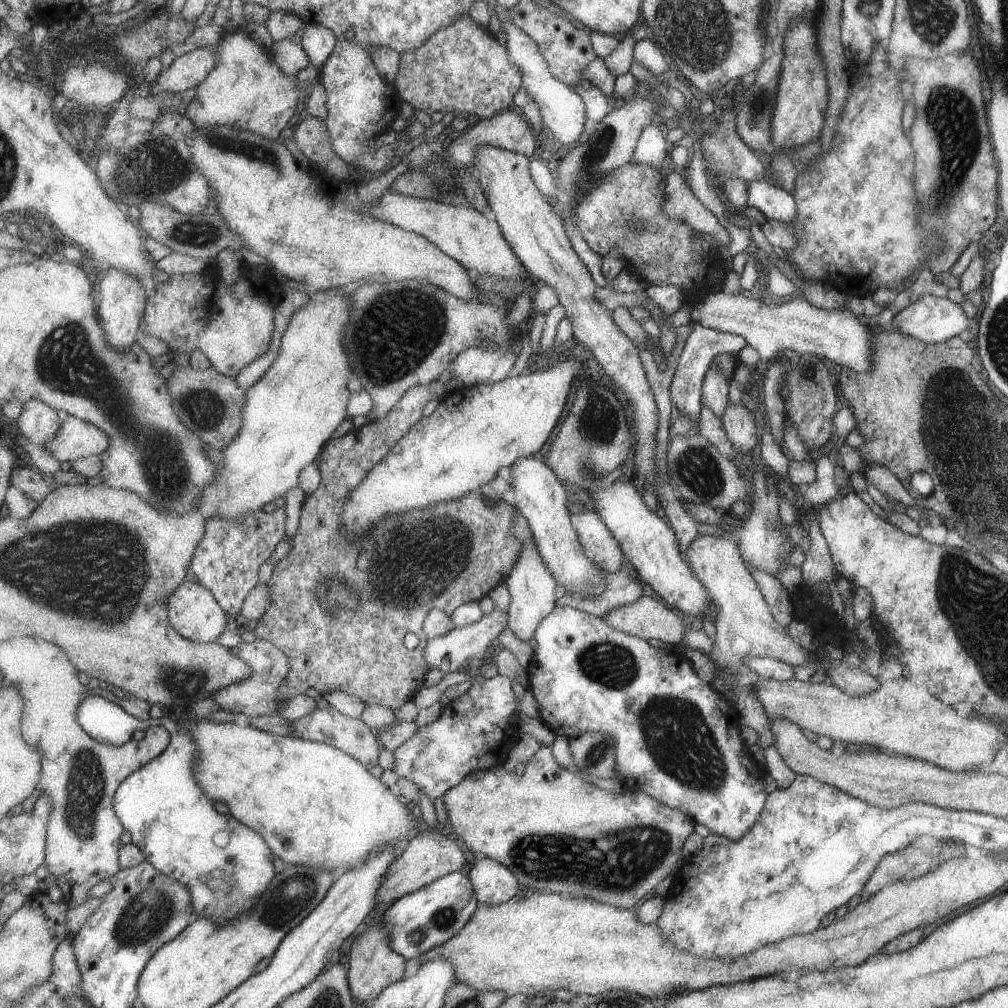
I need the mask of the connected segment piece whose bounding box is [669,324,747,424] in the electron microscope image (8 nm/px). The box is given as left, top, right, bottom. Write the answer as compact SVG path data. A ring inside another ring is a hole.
M693 324L693 330L691 334L687 336L685 340L685 346L683 346L683 352L679 354L677 358L677 370L675 370L675 376L671 380L671 388L669 388L669 394L671 394L671 410L675 416L687 416L693 422L699 420L699 414L701 414L701 386L703 386L703 378L707 374L707 370L711 368L713 360L721 354L721 352L731 352L731 354L737 354L741 348L745 348L747 342L745 338L741 336L733 336L733 334L723 334L723 332L717 332L717 330L711 330L711 328L705 328L701 324Z

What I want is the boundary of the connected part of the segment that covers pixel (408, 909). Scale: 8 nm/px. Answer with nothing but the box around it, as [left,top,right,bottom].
[383,872,479,958]

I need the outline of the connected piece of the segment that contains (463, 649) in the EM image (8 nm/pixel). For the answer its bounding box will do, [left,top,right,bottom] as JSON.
[427,608,511,674]

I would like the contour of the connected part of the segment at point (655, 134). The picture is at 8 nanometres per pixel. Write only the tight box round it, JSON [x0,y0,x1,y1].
[633,126,667,170]

